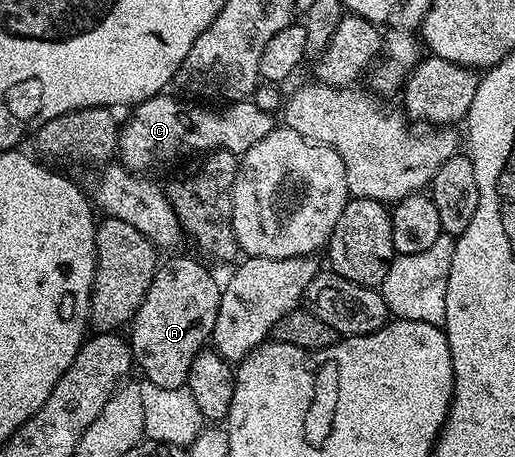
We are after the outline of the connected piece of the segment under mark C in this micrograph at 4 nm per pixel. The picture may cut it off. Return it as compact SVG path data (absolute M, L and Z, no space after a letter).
M158 95L141 102L140 105L132 106L129 122L120 126L120 144L119 161L126 169L140 173L148 174L148 169L157 169L160 165L165 165L168 161L173 161L177 153L186 149L189 153L198 153L204 155L215 149L226 149L238 155L245 153L259 139L267 139L267 135L275 128L273 117L261 105L256 105L256 100L246 99L243 101L232 102L222 113L216 113L213 109L204 109L204 104L193 103L197 105L188 105L185 101L180 101L177 97L165 97L169 95Z

